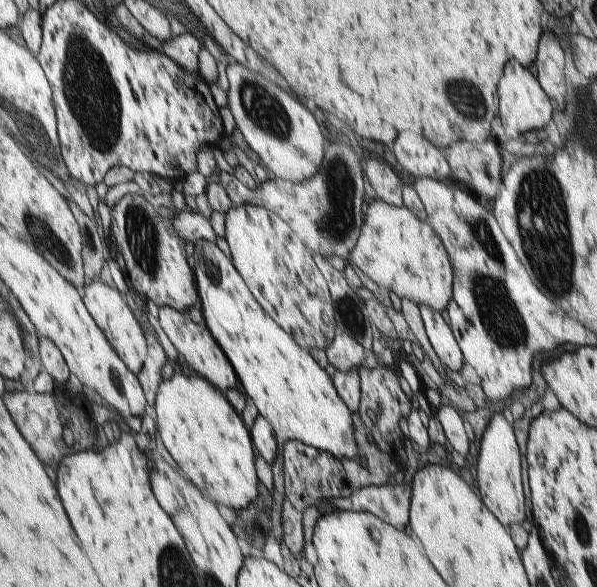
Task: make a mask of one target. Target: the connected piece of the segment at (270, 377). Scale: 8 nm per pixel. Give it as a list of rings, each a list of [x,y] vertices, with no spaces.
[[[197,240],[193,246],[191,263],[196,274],[197,293],[200,294],[198,307],[202,321],[231,364],[238,384],[253,401],[258,415],[272,427],[277,440],[277,455],[270,467],[273,487],[269,523],[274,541],[281,545],[280,517],[284,495],[281,451],[284,442],[300,441],[330,453],[338,460],[355,460],[357,453],[361,453],[361,445],[357,445],[357,425],[353,425],[352,410],[336,392],[333,373],[317,361],[317,353],[313,353],[313,349],[299,347],[261,309],[237,273],[229,253],[225,253],[221,245],[207,240]]]

